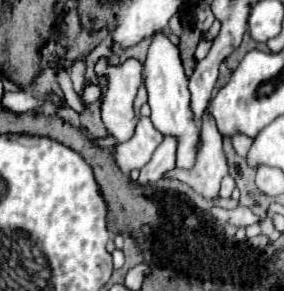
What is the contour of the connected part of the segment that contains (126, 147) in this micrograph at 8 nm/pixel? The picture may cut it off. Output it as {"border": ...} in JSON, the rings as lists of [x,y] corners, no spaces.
{"border":[[[140,117],[134,135],[128,141],[120,143],[120,141],[116,141],[114,135],[106,135],[104,139],[92,139],[92,141],[100,149],[120,151],[120,157],[114,153],[112,153],[112,157],[114,157],[116,165],[120,167],[120,171],[124,175],[130,175],[130,171],[142,169],[150,161],[154,149],[162,143],[162,139],[164,139],[164,135],[158,129],[154,129],[152,121],[148,117]]]}

